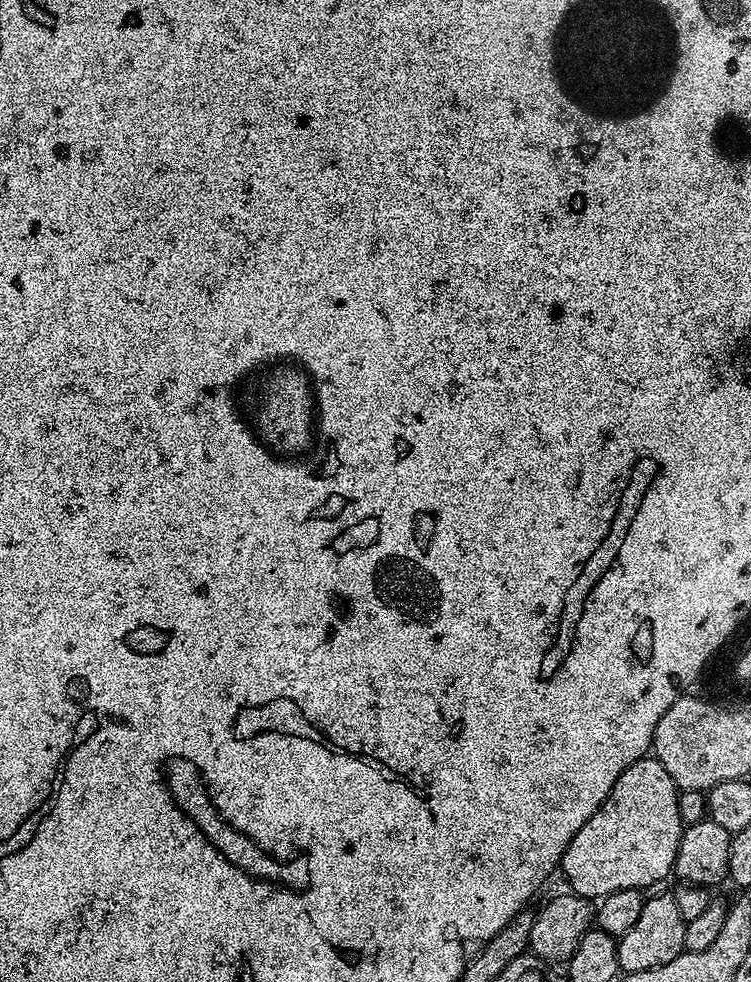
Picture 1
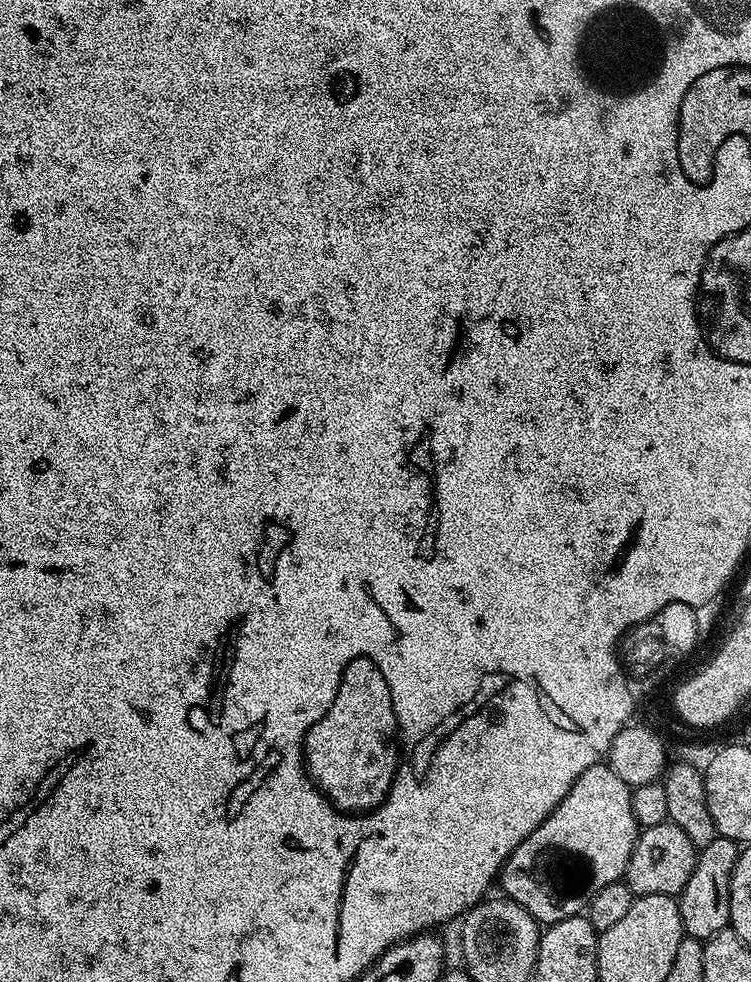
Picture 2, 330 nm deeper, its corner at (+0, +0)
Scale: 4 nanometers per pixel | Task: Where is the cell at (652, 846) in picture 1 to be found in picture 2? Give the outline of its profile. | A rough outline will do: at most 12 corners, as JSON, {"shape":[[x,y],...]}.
{"shape":[[590,766],[500,870],[541,925],[579,916],[636,845],[632,789]]}

